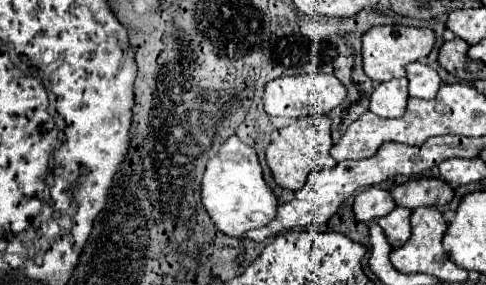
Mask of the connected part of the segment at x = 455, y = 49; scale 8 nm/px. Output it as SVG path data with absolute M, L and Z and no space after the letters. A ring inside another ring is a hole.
M452 39L452 41L446 41L442 47L440 47L440 53L438 53L438 63L448 71L452 73L454 77L462 75L464 73L464 63L468 61L466 53L468 53L470 45L462 39Z

